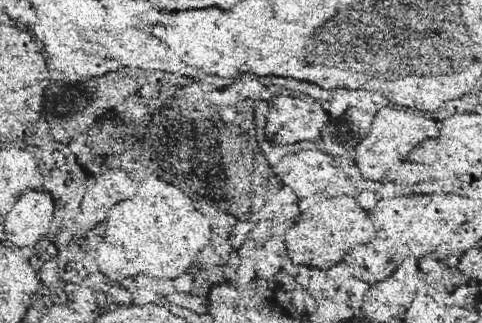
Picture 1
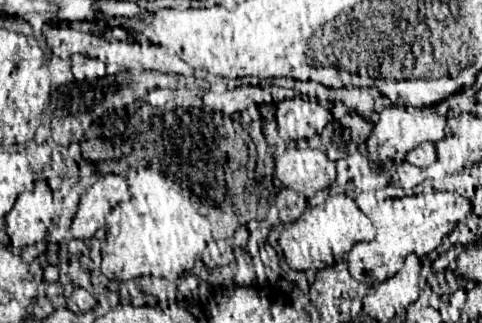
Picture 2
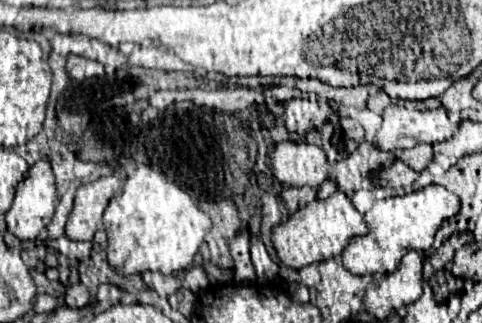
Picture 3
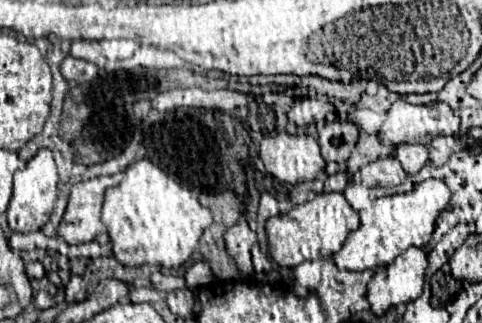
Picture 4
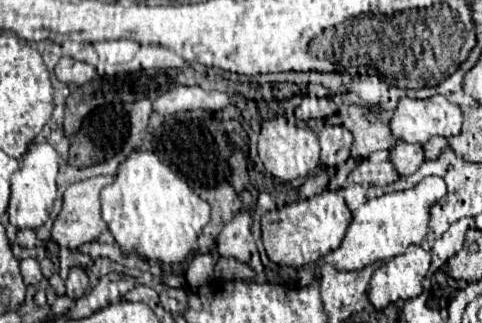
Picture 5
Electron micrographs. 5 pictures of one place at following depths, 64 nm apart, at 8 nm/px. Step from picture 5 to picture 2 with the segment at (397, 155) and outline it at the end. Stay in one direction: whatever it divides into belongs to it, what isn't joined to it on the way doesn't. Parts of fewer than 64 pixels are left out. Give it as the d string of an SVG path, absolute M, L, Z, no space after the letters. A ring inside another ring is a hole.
M424 142L416 148L412 148L408 154L406 154L406 160L414 166L428 166L436 160L436 148L432 142Z

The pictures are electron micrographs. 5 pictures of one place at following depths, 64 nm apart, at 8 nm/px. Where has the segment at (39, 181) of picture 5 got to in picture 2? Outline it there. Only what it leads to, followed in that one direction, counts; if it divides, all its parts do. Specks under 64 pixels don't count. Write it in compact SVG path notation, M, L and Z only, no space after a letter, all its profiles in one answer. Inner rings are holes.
M38 182L32 192L18 194L12 210L6 214L6 232L12 246L24 248L46 238L54 218L52 192L44 182Z

